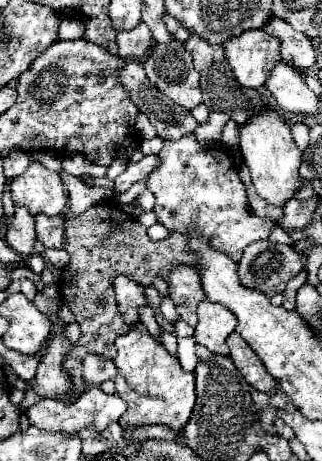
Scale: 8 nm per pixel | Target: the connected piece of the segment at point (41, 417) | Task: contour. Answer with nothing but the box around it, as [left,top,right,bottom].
[27,386,125,432]

